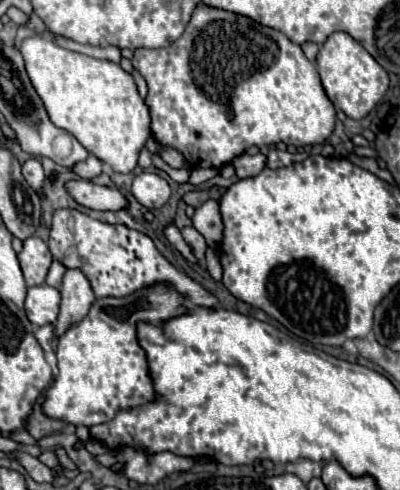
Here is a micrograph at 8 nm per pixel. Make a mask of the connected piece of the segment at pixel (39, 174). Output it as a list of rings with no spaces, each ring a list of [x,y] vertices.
[[[30,158],[30,160],[22,162],[22,176],[26,178],[26,182],[28,182],[32,188],[36,188],[38,192],[42,190],[42,184],[44,184],[46,176],[44,176],[42,164],[36,162],[36,158]]]

